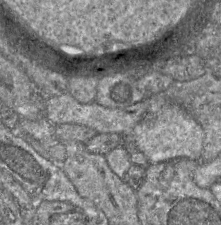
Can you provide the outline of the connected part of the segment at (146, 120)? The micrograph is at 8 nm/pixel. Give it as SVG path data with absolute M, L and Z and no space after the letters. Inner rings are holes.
M172 101L154 102L154 106L150 106L150 111L133 128L131 137L125 138L134 141L149 164L178 158L201 161L204 130L189 112Z

